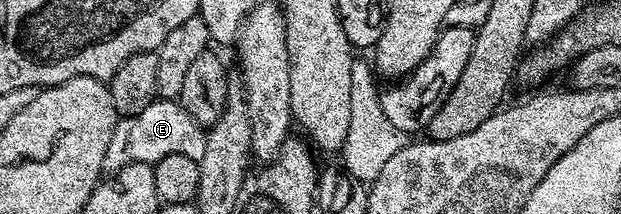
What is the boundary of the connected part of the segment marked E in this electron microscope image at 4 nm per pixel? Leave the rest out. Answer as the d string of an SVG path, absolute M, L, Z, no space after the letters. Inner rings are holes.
M157 100L150 104L150 108L138 112L138 116L117 121L114 136L110 136L110 144L106 148L104 169L115 172L139 162L155 164L166 156L190 156L190 160L200 162L202 152L206 152L207 139L205 127L195 122L179 101Z

